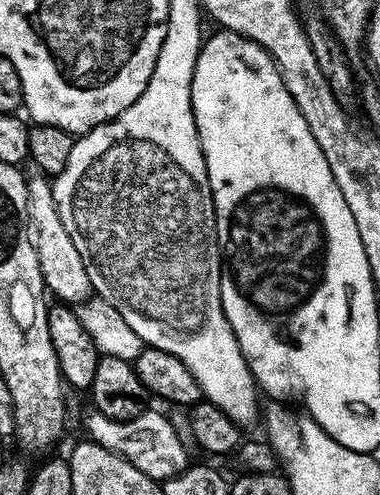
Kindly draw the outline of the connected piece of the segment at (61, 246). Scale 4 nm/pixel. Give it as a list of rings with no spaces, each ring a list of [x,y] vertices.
[[[29,176],[28,182],[28,220],[34,234],[36,254],[40,260],[40,270],[45,290],[52,293],[64,303],[83,303],[89,300],[92,284],[86,275],[86,267],[82,263],[82,255],[78,255],[78,247],[74,247],[74,239],[70,239],[70,231],[66,231],[66,223],[58,215],[58,207],[54,203],[52,181],[47,176]]]

